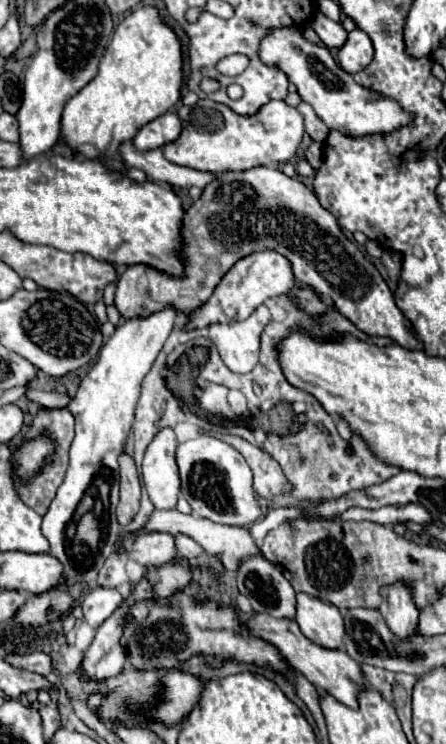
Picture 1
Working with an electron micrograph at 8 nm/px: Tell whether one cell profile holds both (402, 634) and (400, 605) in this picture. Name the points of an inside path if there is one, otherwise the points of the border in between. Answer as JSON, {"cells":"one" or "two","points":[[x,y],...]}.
{"cells":"one","points":[[403,619]]}

